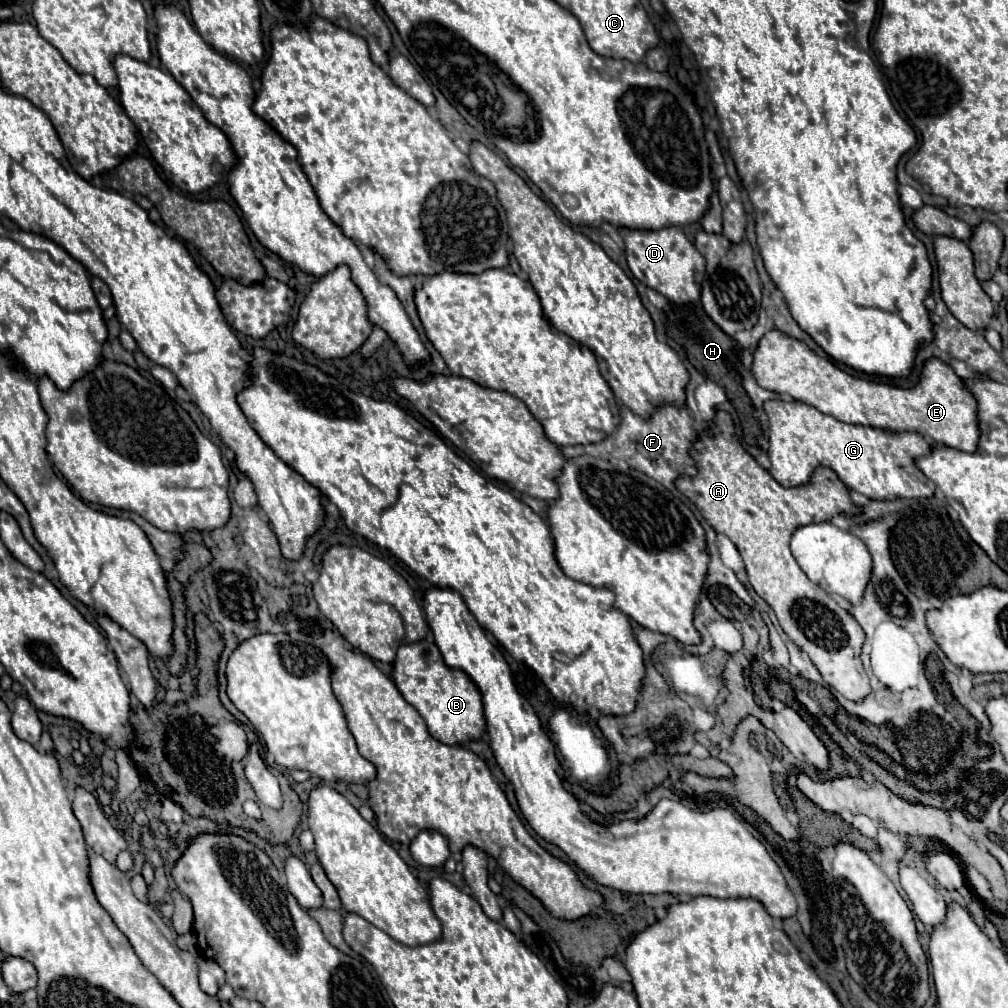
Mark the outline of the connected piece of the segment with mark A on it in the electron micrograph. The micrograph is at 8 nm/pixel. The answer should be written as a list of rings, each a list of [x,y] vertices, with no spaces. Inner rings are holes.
[[[717,412],[715,428],[703,432],[699,444],[695,444],[699,474],[695,478],[679,478],[677,488],[699,506],[701,514],[719,534],[735,544],[747,566],[751,586],[773,608],[783,632],[793,644],[807,652],[823,680],[847,700],[861,702],[871,694],[869,678],[861,664],[863,628],[845,608],[805,576],[789,552],[789,540],[797,528],[829,522],[837,514],[859,516],[861,508],[853,504],[849,488],[839,476],[825,466],[815,470],[809,484],[783,488],[733,436],[735,422],[731,414]]]

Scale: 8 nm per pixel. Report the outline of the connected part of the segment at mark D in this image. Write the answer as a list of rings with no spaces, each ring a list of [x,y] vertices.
[[[675,226],[661,228],[661,230],[625,230],[621,228],[619,234],[623,236],[625,246],[627,246],[629,270],[641,284],[663,294],[673,304],[699,302],[705,260],[679,228]]]

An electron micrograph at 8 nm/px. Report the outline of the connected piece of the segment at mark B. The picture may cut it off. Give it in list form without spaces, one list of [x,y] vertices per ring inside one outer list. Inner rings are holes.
[[[425,638],[419,644],[405,644],[397,650],[393,680],[403,698],[423,716],[435,740],[449,746],[463,746],[471,740],[481,740],[485,734],[487,726],[479,688],[463,670],[453,670],[443,662],[441,652],[431,638]]]

